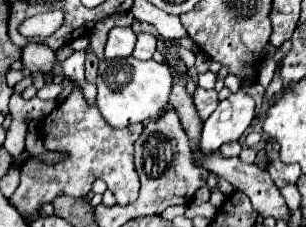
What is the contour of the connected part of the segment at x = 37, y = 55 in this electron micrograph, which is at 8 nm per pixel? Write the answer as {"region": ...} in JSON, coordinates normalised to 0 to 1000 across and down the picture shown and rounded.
{"region":[[[95,189],[88,207],[75,207],[75,242],[69,242],[75,295],[101,322],[147,322],[147,304],[173,304],[186,242],[173,216],[154,216],[154,198],[141,189]]]}

